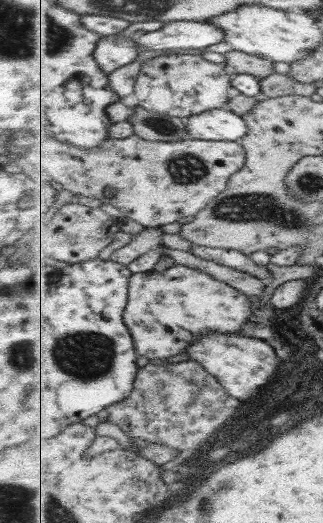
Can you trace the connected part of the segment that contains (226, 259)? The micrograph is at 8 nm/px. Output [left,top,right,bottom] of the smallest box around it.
[189,243,268,280]

